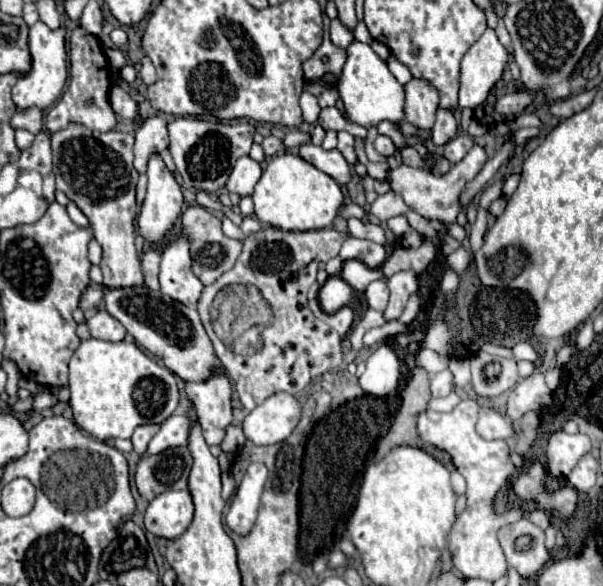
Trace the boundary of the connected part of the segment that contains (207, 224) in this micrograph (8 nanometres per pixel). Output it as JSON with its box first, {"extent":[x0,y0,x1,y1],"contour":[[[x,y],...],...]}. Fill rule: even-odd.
{"extent":[174,205,242,285],"contour":[[[190,205],[182,217],[180,217],[182,225],[180,231],[174,237],[186,237],[190,241],[190,257],[192,257],[192,271],[194,275],[204,283],[210,285],[214,283],[222,273],[226,273],[228,269],[234,267],[236,259],[240,257],[242,251],[242,243],[238,239],[230,239],[220,231],[220,219],[216,215],[212,215],[210,211],[206,211],[200,205]]]}

